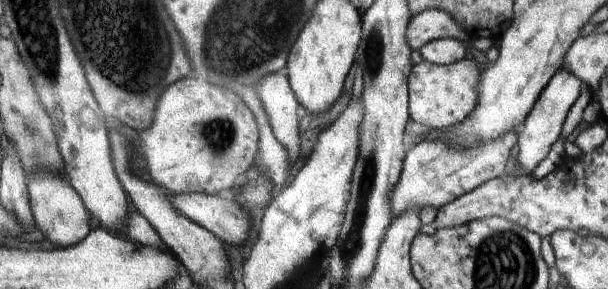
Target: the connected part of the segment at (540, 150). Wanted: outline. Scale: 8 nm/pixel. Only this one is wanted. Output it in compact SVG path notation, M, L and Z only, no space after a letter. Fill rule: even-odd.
M560 68L555 73L554 79L544 88L542 95L536 100L535 107L532 108L530 115L517 132L519 153L516 162L512 161L514 170L510 174L512 177L530 176L539 163L546 158L552 145L556 143L562 133L562 125L564 125L564 119L566 119L570 107L576 103L576 99L580 96L582 83L576 75L572 75L566 69Z

